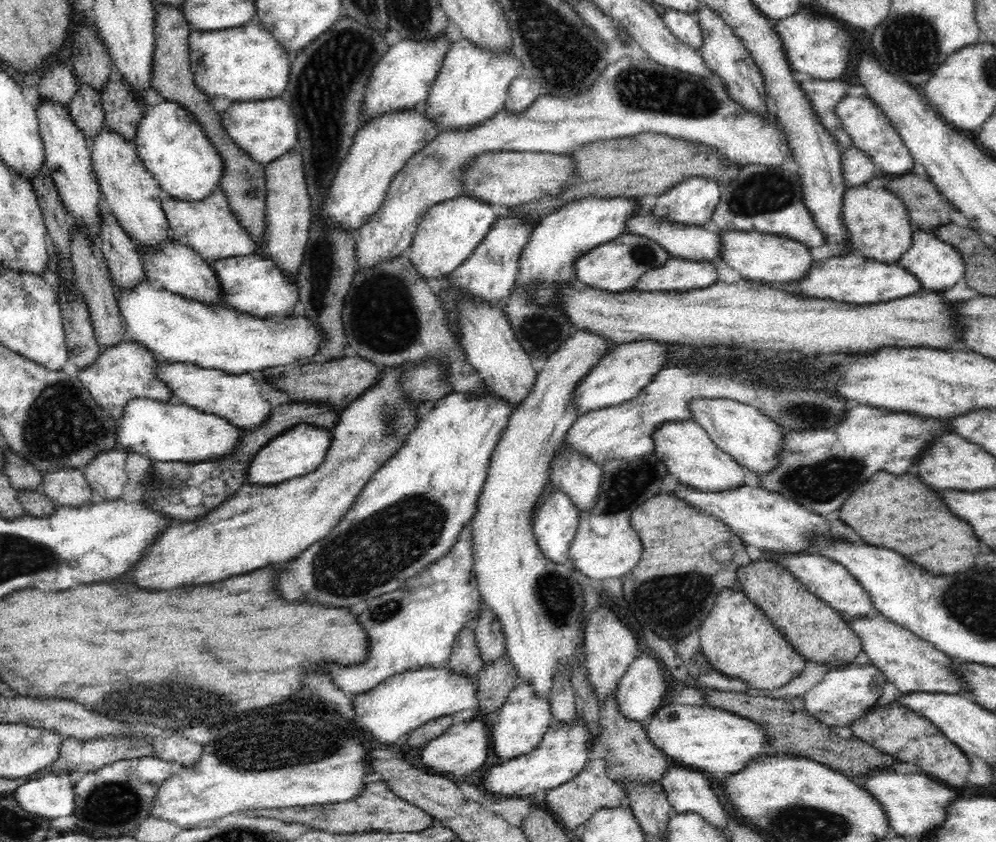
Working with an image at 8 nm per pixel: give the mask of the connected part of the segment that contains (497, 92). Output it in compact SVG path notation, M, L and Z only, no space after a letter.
M462 38L449 46L440 72L421 109L425 117L444 132L460 133L475 129L505 108L507 92L518 76L520 66L522 61L514 51L510 54L489 54Z

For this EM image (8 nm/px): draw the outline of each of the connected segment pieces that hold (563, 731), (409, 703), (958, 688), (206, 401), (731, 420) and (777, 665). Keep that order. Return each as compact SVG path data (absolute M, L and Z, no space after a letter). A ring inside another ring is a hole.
M576 715L569 723L553 724L544 735L540 744L519 757L499 762L487 769L479 780L479 787L496 798L524 798L539 796L561 783L574 778L586 766L591 750L592 729L588 721Z
M422 666L416 670L406 670L387 678L375 686L372 692L362 697L352 698L354 709L353 724L370 734L370 740L380 745L392 745L402 740L404 734L442 716L470 710L479 706L478 677L437 666Z
M882 613L874 617L852 620L852 631L856 632L861 641L861 650L864 650L872 665L892 682L901 694L908 693L944 693L958 694L970 692L970 685L964 681L962 671L954 667L954 659L930 642L925 642L902 629L895 622L890 622Z
M172 362L172 364L158 364L154 368L156 377L168 385L172 393L172 400L176 403L187 403L208 414L217 414L231 422L239 429L253 429L260 426L272 406L262 397L260 386L252 380L252 373L231 374L226 371L215 370L212 367L198 367L192 362Z
M727 398L698 399L690 402L690 409L694 421L707 431L711 441L731 455L741 466L746 466L750 471L766 476L778 469L782 457L778 457L780 450L784 450L784 430L772 418L760 412L757 408L730 401Z
M723 589L718 594L711 613L701 622L698 649L718 671L739 677L748 688L760 691L788 684L808 662L784 632L776 628L775 623L742 590Z

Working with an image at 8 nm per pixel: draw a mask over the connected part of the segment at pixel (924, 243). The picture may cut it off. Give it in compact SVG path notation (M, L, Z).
M920 228L913 234L912 246L901 256L898 263L916 275L922 287L932 292L947 291L965 273L963 255L951 243L944 242L932 232L922 231Z

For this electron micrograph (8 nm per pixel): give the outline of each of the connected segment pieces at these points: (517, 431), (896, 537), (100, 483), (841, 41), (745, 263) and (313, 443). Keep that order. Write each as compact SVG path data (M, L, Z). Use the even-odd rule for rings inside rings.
M581 327L546 359L544 368L537 374L530 396L508 418L508 424L499 438L487 470L478 509L470 522L473 528L473 573L478 582L481 601L487 604L486 608L492 608L496 612L502 631L507 636L505 655L516 671L518 680L522 678L524 682L534 686L536 693L546 695L547 698L554 678L552 672L556 668L570 670L571 676L576 650L583 642L585 626L582 623L582 614L585 599L576 574L570 568L554 563L542 554L536 544L531 518L534 517L540 493L549 479L549 458L580 416L574 403L576 388L599 365L600 359L610 352L612 346L608 335Z
M880 470L847 498L839 508L839 518L852 527L864 543L899 551L932 575L950 575L975 566L980 540L974 527L942 502L934 487L924 484L919 475L910 472L894 476L890 471Z
M108 447L98 451L82 468L91 489L104 500L122 498L128 477L127 451Z
M798 11L776 22L776 31L782 35L788 61L796 72L806 72L812 78L840 78L850 62L854 62L854 40L848 30L838 24L838 19Z
M752 231L751 233L722 233L719 238L722 239L722 257L723 261L740 272L741 276L750 280L773 285L787 285L792 282L800 282L810 272L814 257L810 254L810 247L804 242L796 242L796 239L784 238L779 235L761 234Z
M300 424L285 430L265 444L249 460L243 478L247 484L278 485L279 482L304 476L320 466L331 444L330 429L318 429L314 425Z

